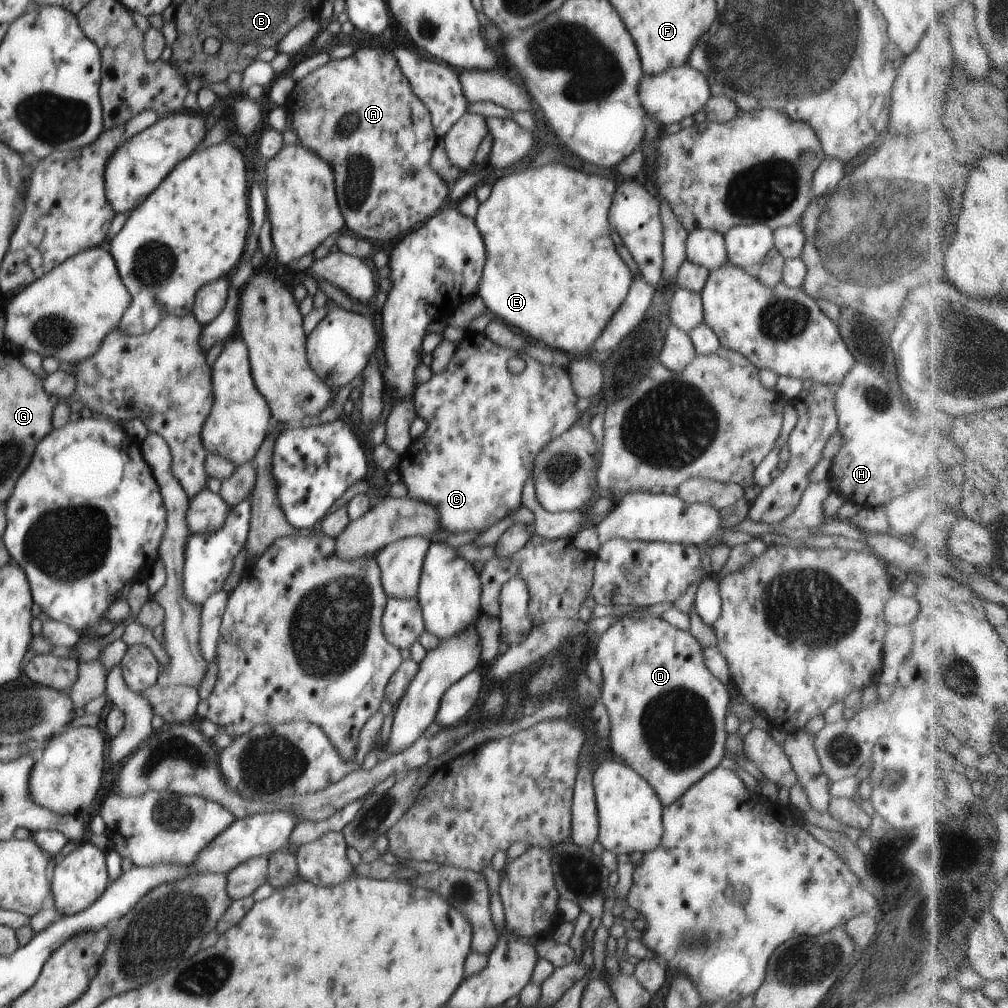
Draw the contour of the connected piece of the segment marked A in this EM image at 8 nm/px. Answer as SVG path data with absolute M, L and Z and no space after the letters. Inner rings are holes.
M360 48L346 60L330 60L295 82L284 108L289 125L298 133L299 143L331 166L340 213L353 235L374 242L394 241L433 218L446 202L451 185L430 168L432 152L438 141L430 112L414 95L390 50ZM306 94L316 100L308 104L310 116L306 114Z

